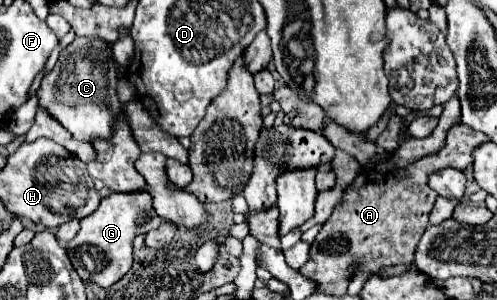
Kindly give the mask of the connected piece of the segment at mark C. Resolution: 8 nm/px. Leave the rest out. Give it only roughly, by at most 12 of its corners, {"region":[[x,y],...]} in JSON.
{"region":[[76,37],[38,89],[76,139],[120,119],[112,45]]}

